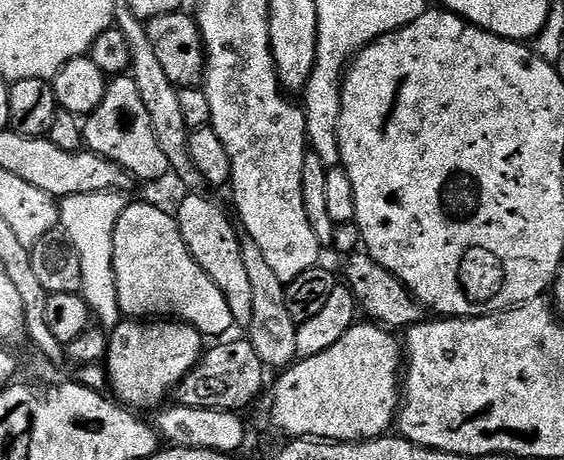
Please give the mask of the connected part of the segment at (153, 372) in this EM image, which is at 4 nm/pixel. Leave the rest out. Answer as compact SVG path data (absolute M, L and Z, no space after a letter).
M141 319L122 320L121 324L114 327L109 333L109 349L105 353L103 362L104 368L107 370L107 381L109 377L109 385L113 388L112 396L120 404L134 411L153 408L156 410L158 408L156 405L168 393L170 396L181 384L181 380L197 366L203 356L201 344L203 344L203 338L200 331L194 325L182 323L176 319L153 319L148 323Z

